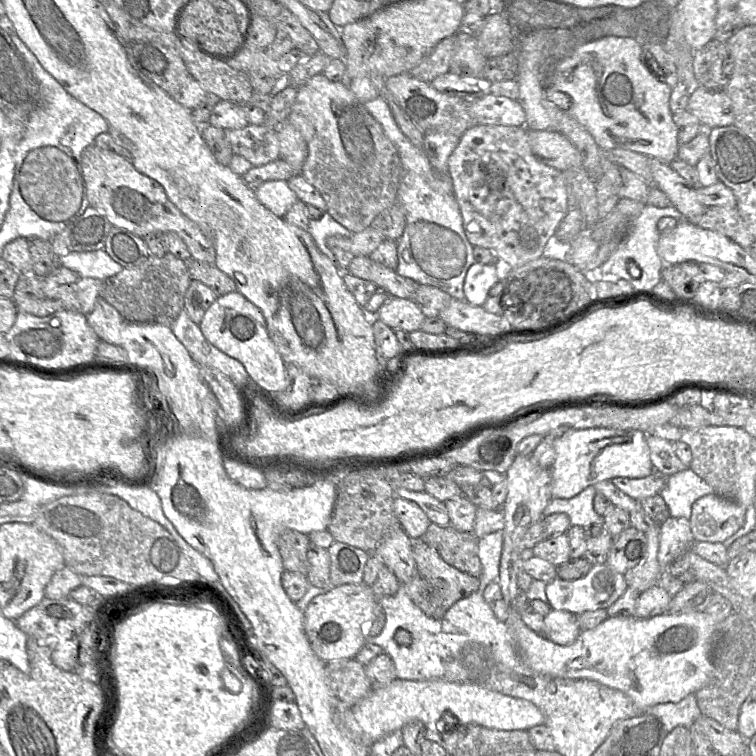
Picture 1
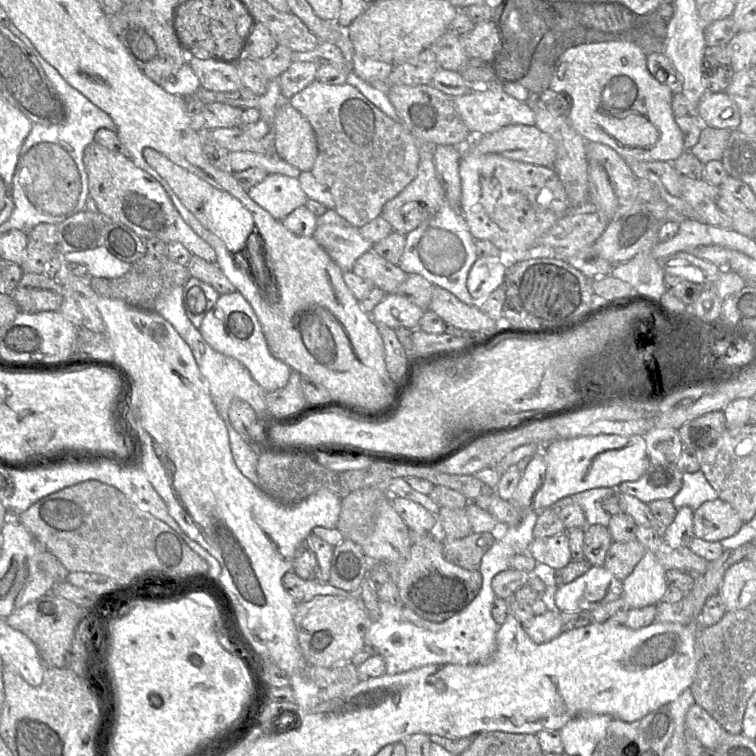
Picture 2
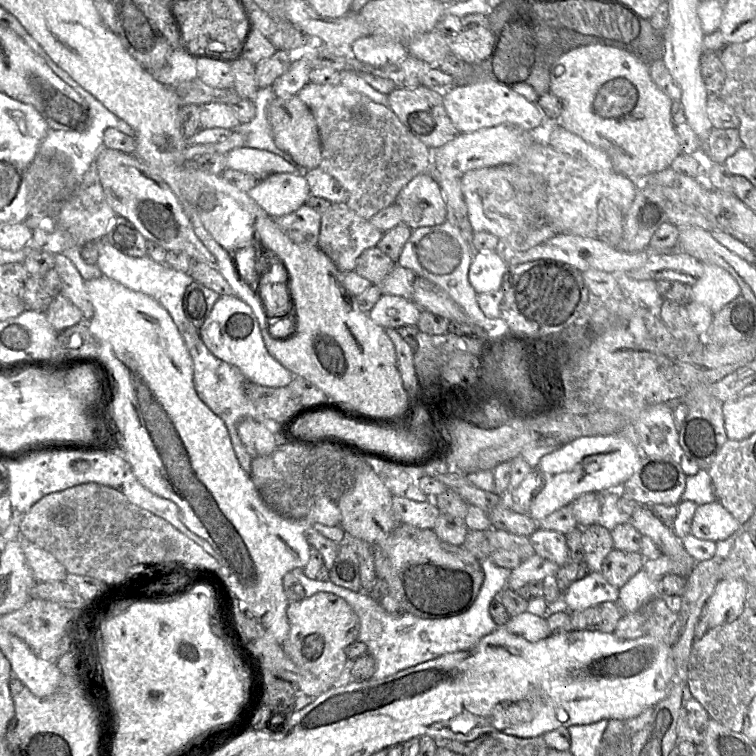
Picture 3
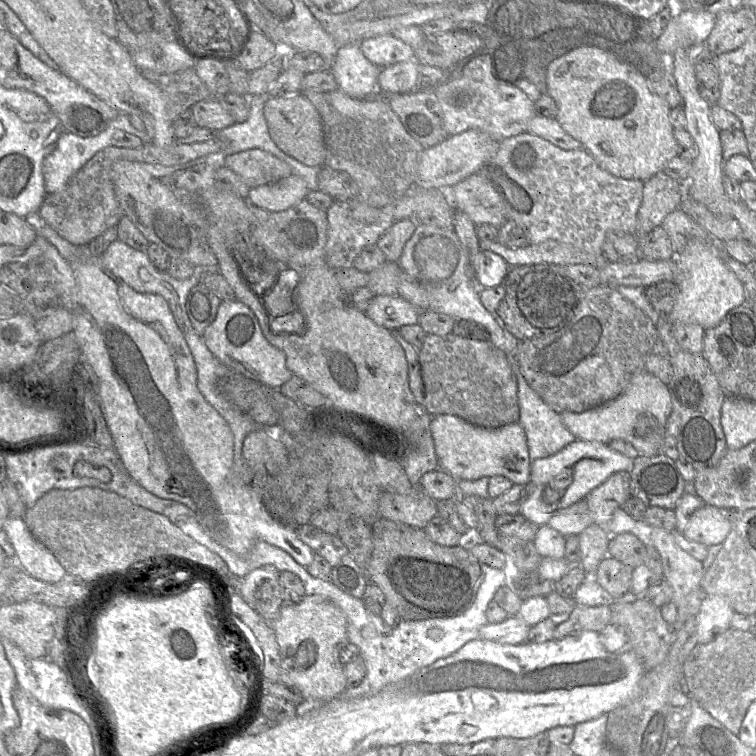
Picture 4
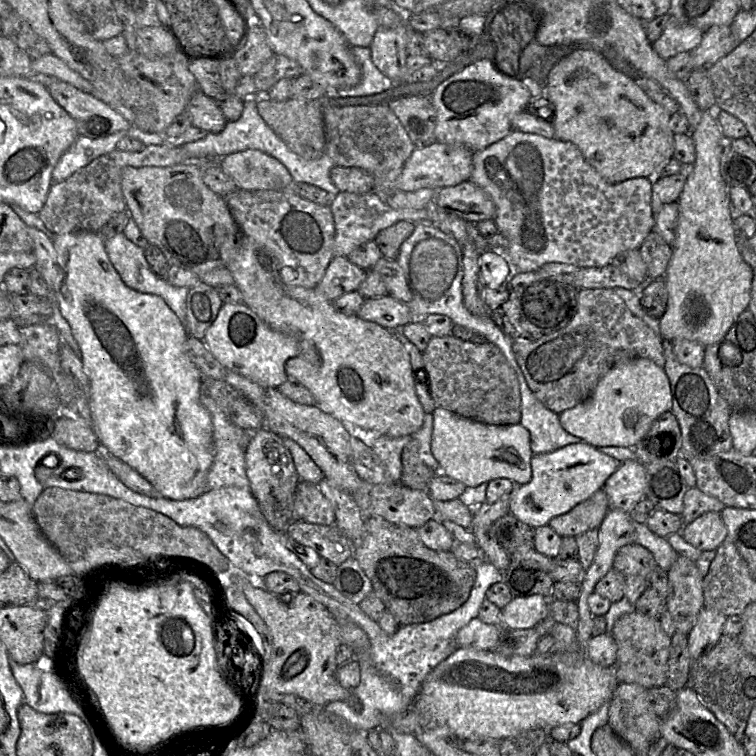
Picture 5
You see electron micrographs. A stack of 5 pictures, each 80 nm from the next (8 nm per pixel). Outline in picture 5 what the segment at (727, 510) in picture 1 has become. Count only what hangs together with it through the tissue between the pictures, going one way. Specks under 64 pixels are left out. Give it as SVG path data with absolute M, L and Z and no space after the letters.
M705 512L685 525L681 534L686 542L701 552L717 550L728 535L719 512Z

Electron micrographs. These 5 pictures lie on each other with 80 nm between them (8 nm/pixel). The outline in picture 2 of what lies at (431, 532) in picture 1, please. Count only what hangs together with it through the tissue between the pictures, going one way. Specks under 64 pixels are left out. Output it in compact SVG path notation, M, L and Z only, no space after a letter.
M492 532L474 533L460 539L443 537L443 554L449 562L471 571L479 570L482 557L495 542Z

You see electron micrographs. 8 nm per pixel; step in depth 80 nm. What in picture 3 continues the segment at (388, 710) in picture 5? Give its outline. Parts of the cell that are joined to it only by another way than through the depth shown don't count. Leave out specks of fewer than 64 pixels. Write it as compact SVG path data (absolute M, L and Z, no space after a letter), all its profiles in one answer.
M489 557L480 562L484 582L474 603L465 612L443 619L422 619L407 612L400 615L390 614L367 592L353 592L329 580L321 581L321 584L319 581L315 585L300 583L304 587L306 597L311 597L317 592L329 592L343 598L351 606L360 622L358 640L366 644L368 653L376 662L376 671L371 679L378 680L446 654L469 650L483 637L496 630L497 625L490 616L489 606L507 587L510 571L497 566Z

